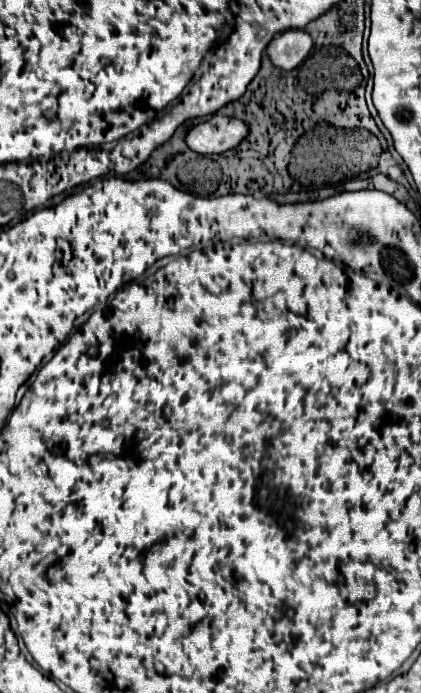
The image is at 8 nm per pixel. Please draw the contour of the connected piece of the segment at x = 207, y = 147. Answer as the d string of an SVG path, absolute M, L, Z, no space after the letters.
M214 114L210 120L192 128L186 142L198 154L222 154L246 140L248 132L250 130L244 120Z

